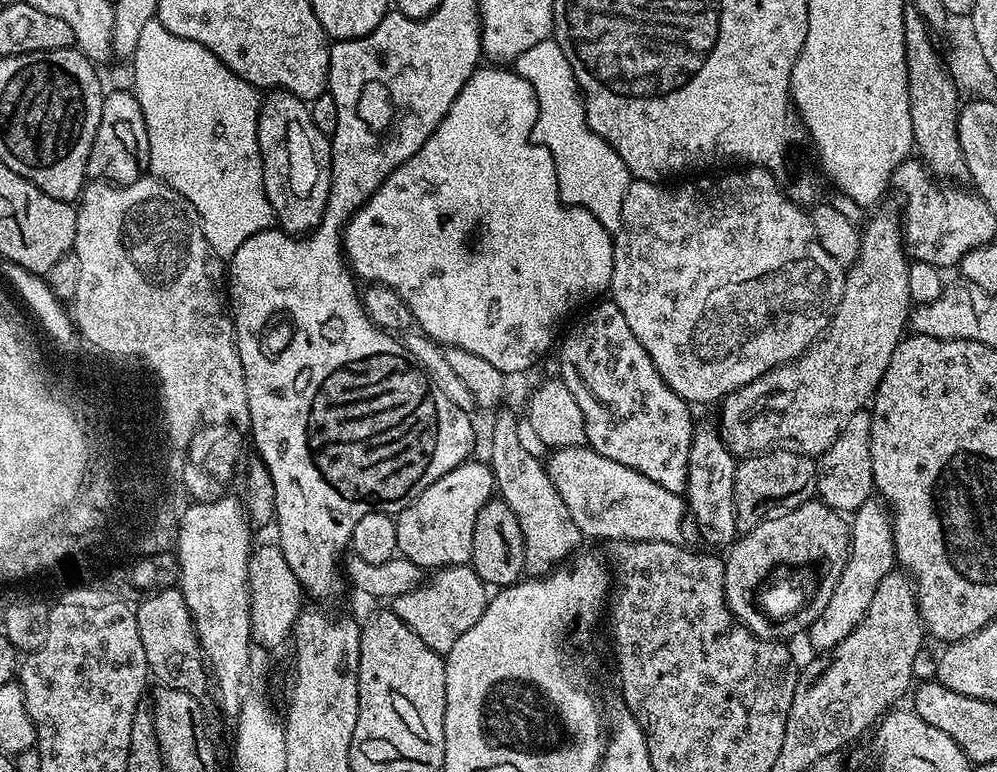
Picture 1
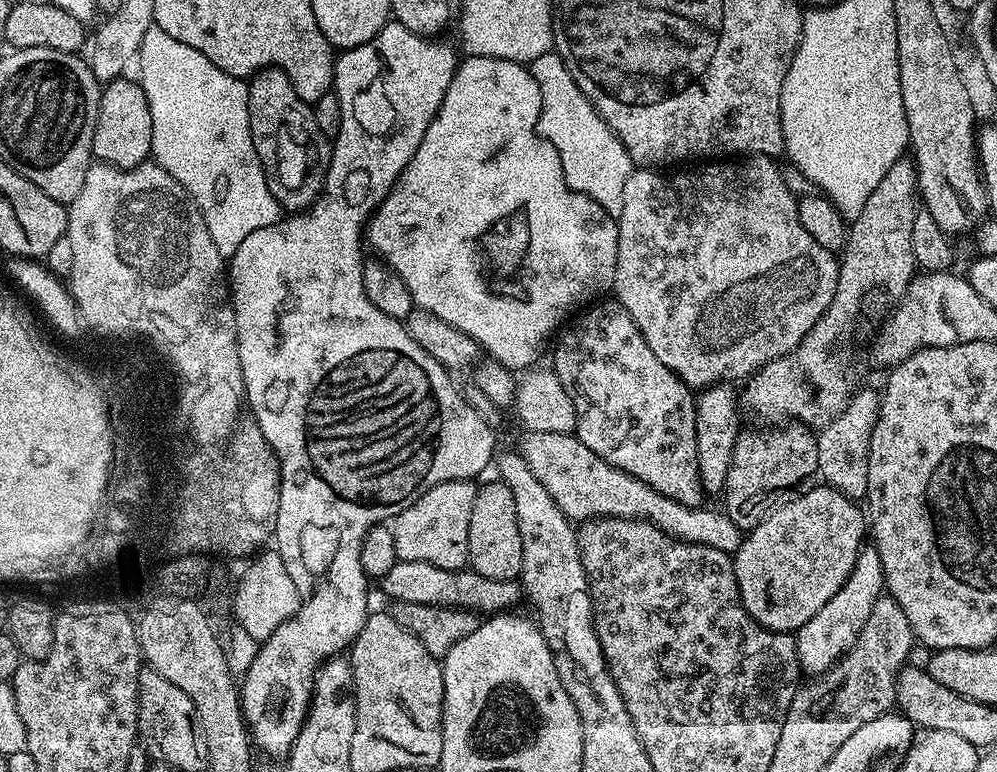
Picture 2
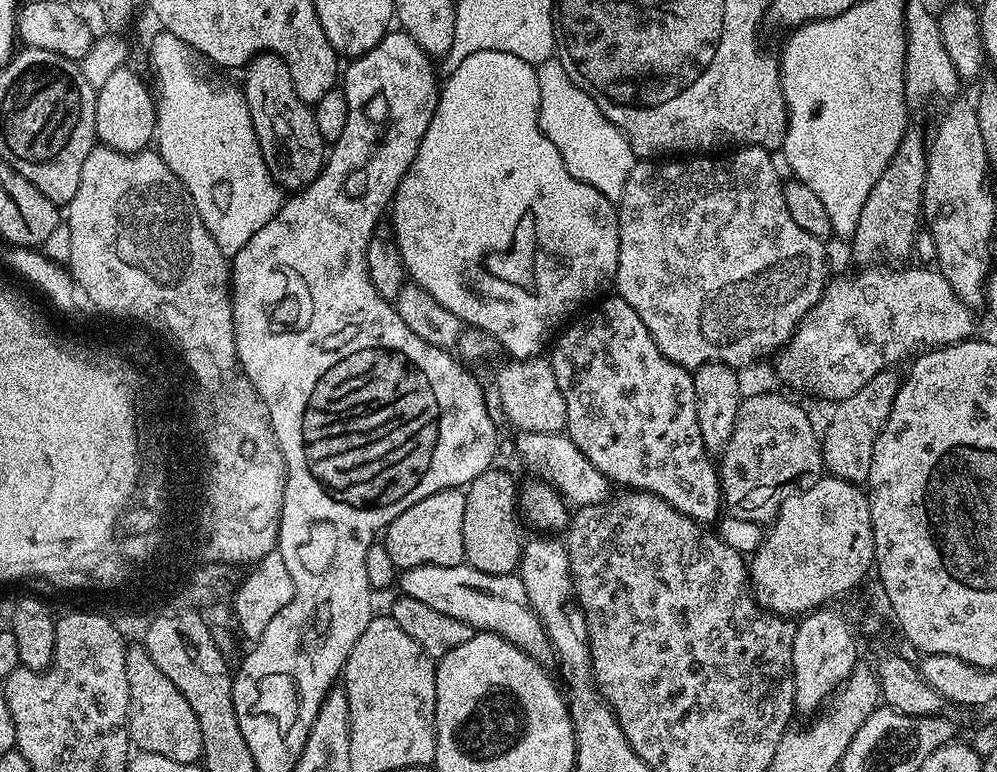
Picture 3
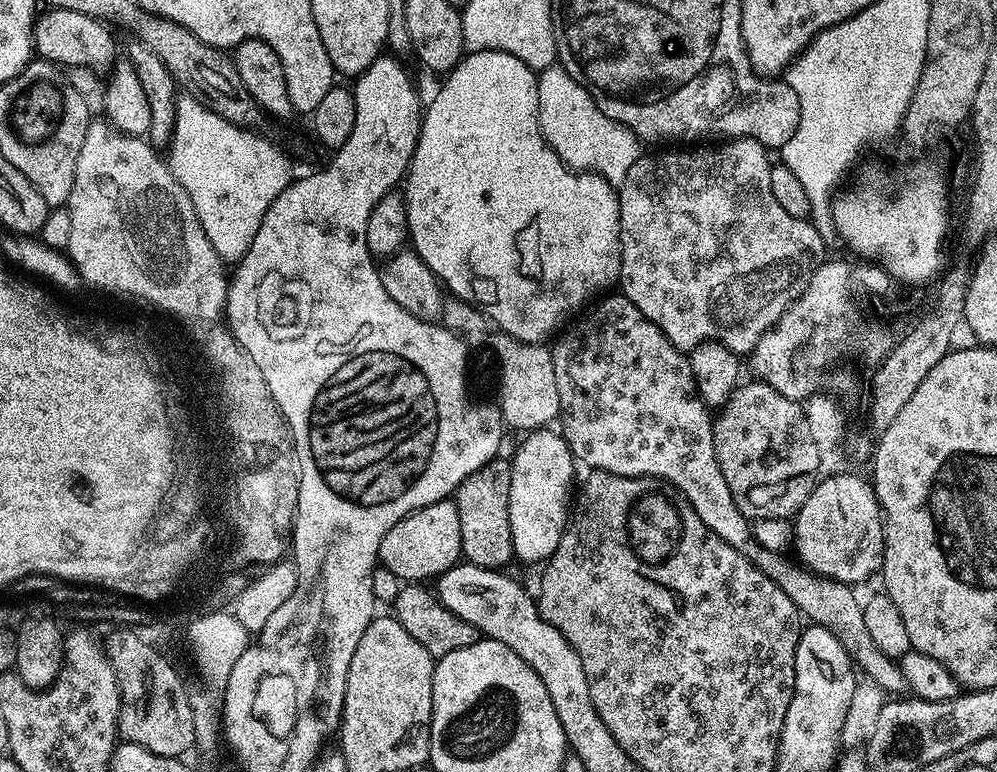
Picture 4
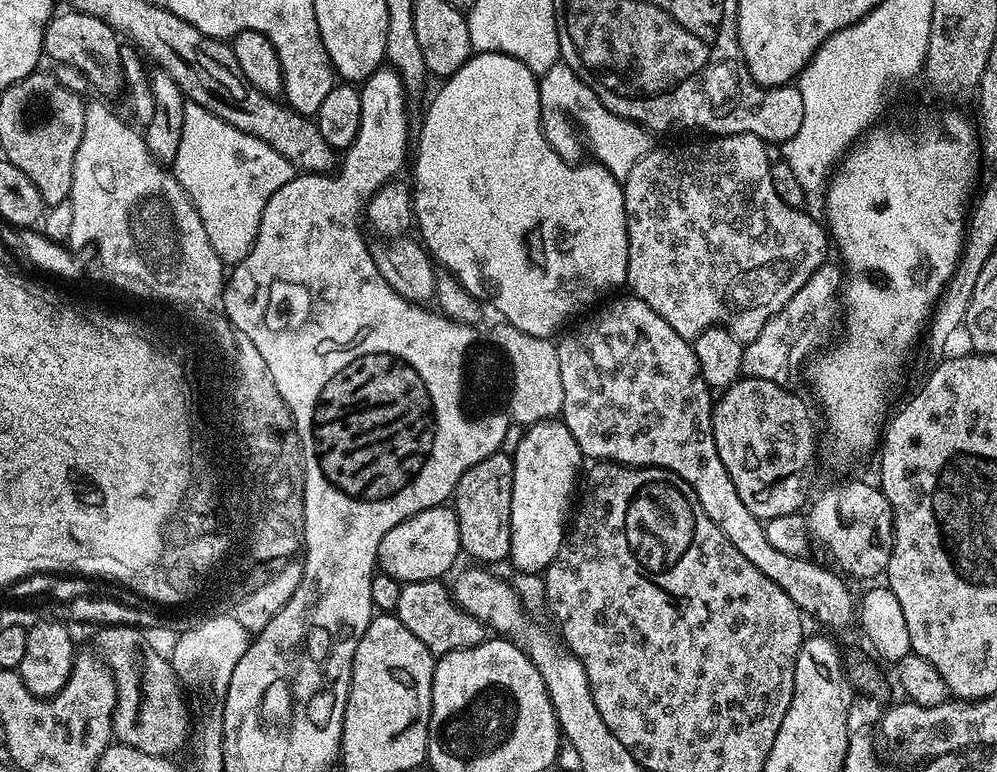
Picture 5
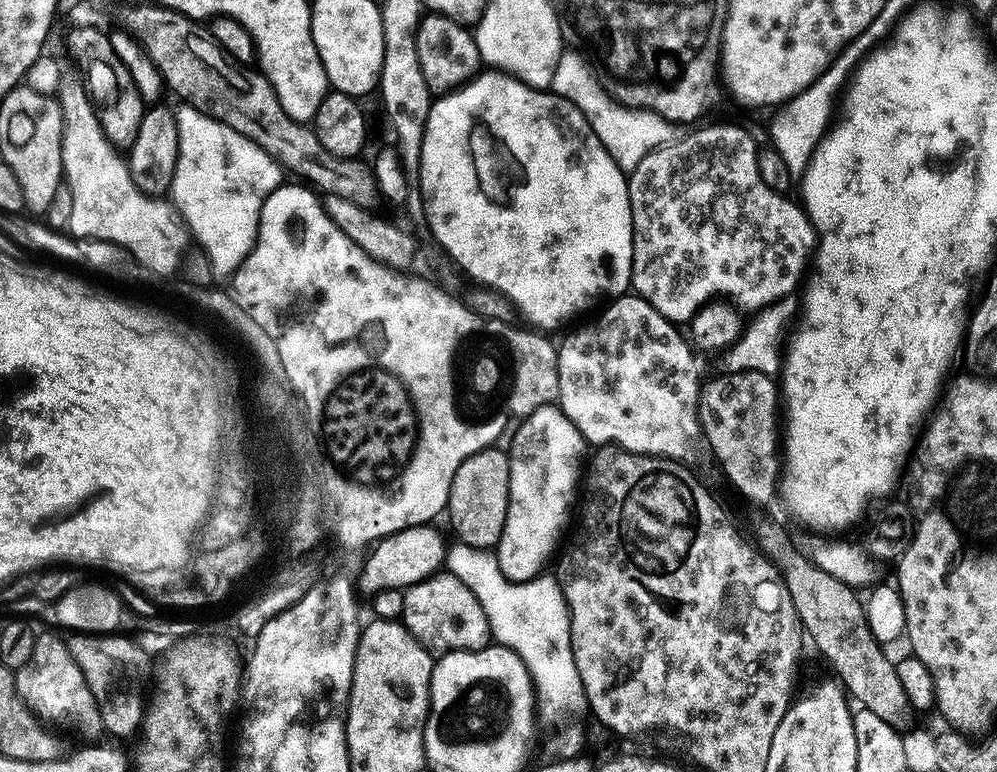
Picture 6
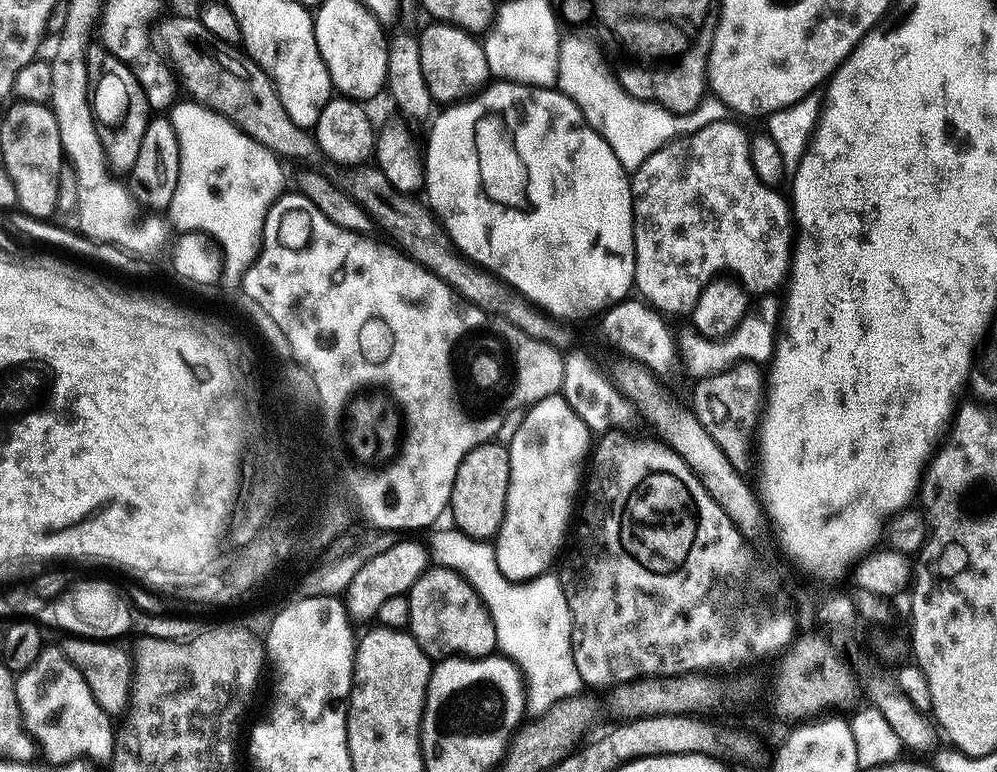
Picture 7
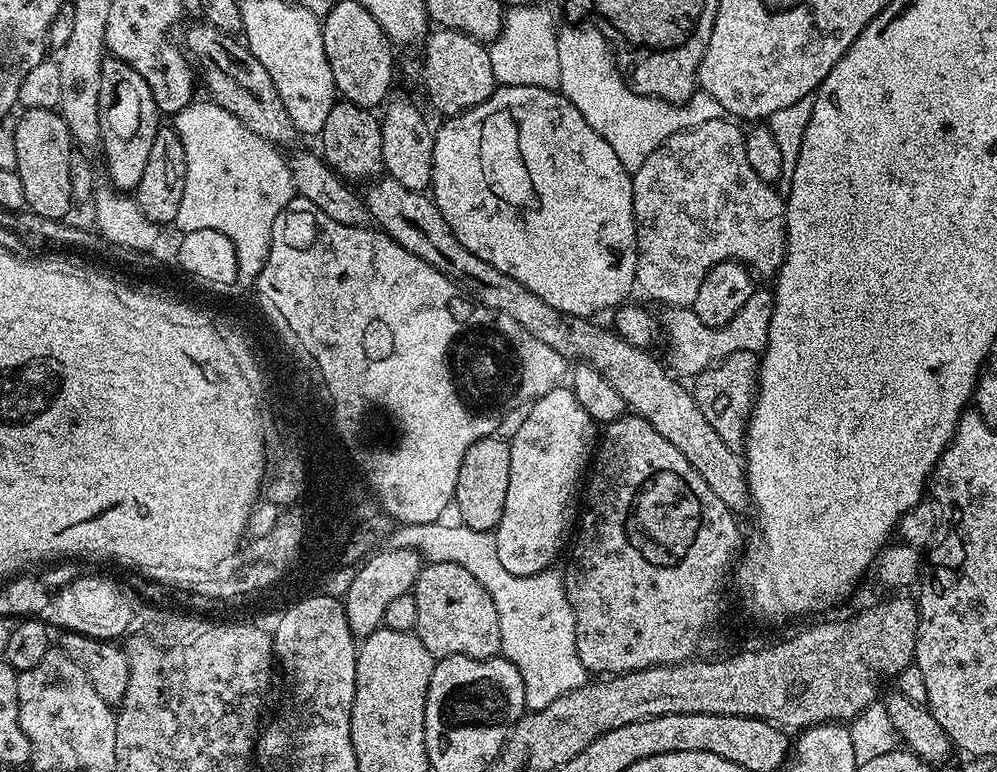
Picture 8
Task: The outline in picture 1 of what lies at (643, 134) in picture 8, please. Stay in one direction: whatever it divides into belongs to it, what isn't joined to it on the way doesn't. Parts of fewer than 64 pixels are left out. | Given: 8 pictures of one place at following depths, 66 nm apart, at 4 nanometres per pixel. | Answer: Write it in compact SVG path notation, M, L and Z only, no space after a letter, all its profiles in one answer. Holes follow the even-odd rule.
M552 38L538 42L538 46L526 50L526 54L514 61L514 71L534 86L540 111L534 139L536 143L546 146L554 158L561 200L576 208L590 210L606 231L613 234L619 232L622 198L626 198L630 173L626 162L622 162L608 142L594 134L588 125L580 83L574 78L574 70L570 70L570 62L566 62L566 54L562 54L562 46L558 46Z

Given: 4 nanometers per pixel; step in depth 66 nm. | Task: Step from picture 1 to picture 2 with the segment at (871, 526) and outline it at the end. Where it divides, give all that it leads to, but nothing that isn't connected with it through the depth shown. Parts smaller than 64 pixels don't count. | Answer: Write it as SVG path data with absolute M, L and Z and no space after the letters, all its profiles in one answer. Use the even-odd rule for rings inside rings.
M864 546L860 549L853 572L842 583L841 589L805 625L794 632L801 673L815 678L827 668L833 668L852 649L858 634L862 634L862 626L866 626L866 618L870 618L874 602L878 602L884 591L882 558L878 556L876 547Z

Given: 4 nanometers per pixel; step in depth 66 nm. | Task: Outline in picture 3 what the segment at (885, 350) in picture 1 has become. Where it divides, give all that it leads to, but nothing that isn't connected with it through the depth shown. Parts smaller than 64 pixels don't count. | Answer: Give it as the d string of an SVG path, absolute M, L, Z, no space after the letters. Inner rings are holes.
M916 126L909 127L902 142L898 142L898 150L894 150L894 158L890 158L886 170L882 170L882 178L874 182L874 190L870 190L862 206L858 226L850 241L852 256L860 266L896 266L899 260L913 255L922 224L927 165L925 133L923 136Z

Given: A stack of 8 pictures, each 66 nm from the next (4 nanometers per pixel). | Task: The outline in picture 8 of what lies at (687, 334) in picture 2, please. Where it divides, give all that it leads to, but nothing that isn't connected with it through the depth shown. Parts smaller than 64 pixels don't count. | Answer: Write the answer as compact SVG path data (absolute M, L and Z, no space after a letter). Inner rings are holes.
M728 118L702 122L702 126L684 128L676 132L642 166L638 171L631 173L632 178L632 213L636 219L636 283L635 287L640 288L652 300L657 300L660 304L668 304L669 309L691 308L694 298L698 298L698 286L702 286L702 278L706 278L708 271L714 266L718 266L727 260L739 260L743 262L757 277L775 277L784 261L784 251L788 245L788 235L786 234L786 218L784 217L785 201L775 191L773 185L762 182L758 174L750 167L750 161L746 159L746 146L744 145L745 133L740 132L741 125Z

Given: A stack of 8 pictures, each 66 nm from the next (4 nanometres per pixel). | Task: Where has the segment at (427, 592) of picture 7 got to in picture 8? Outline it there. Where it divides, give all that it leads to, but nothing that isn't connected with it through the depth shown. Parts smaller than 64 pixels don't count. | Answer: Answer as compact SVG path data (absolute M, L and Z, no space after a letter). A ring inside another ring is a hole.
M453 561L425 563L416 575L414 595L418 614L414 631L433 658L469 656L490 660L501 655L502 632L494 600L462 565Z

